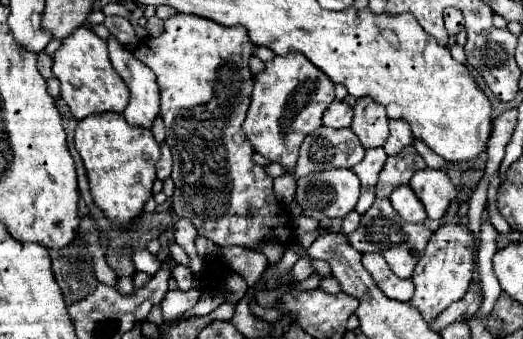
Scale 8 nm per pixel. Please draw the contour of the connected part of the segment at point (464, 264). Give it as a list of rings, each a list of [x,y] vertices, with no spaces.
[[[452,200],[446,214],[444,214],[446,224],[442,224],[432,234],[424,256],[418,260],[414,274],[412,274],[412,282],[416,286],[416,292],[410,300],[410,304],[420,310],[422,318],[426,322],[432,322],[444,308],[448,308],[452,302],[460,300],[466,294],[466,290],[474,278],[476,240],[474,240],[472,230],[468,228],[468,218],[458,216],[458,208],[460,208],[460,204],[456,200]]]

